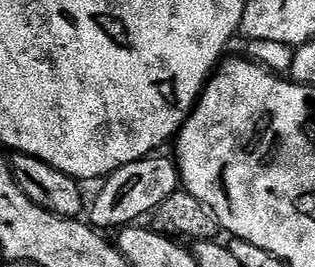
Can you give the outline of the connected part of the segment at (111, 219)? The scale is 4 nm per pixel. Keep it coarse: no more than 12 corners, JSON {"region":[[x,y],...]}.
{"region":[[172,157],[140,158],[100,183],[87,218],[113,232],[179,188]]}

